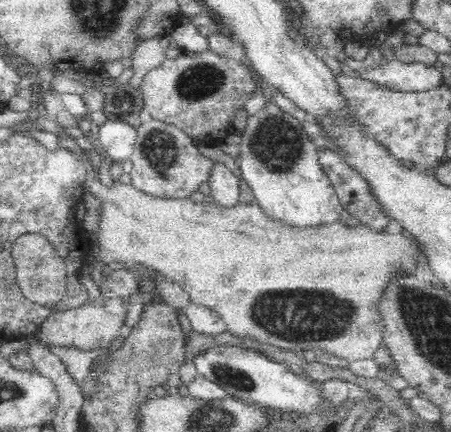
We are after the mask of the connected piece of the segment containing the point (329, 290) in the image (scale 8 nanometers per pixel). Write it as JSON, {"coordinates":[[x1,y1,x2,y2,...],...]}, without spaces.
{"coordinates":[[99,180,93,181,91,193,101,201,99,231,94,235,99,247,97,253,92,250,95,261,88,265,91,278,95,269,101,271,105,266,114,267,126,263,141,264,151,270,159,271,165,279,183,287,190,295,193,304,213,309,222,318,222,321,233,335,237,335,240,339,246,336,253,341,257,341,260,347,276,351,277,349,279,351,295,351,295,349,303,351,305,349,305,351,313,351,315,355,319,353,319,355,338,356,349,362,373,358,378,347,381,347,385,333,385,322,381,318,378,304,383,297,383,291,394,279,401,276,414,277,415,270,405,269,403,259,411,259,411,263,416,263,417,257,421,257,421,254,425,256,425,252,421,250,421,244,417,242,417,238,411,236,411,233,407,233,406,229,402,229,401,232,387,233,385,229,373,229,361,223,351,227,341,223,341,221,305,228,289,226,279,220,269,218,257,203,252,205,239,203,234,207,223,207,211,199,202,203,194,203,190,198,161,198,137,190,132,183,120,183,120,181,117,181,115,185,111,185,111,187,102,185]]}

